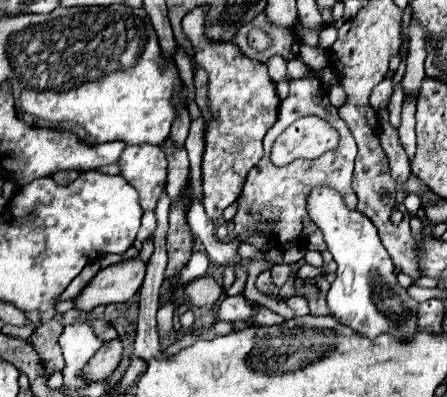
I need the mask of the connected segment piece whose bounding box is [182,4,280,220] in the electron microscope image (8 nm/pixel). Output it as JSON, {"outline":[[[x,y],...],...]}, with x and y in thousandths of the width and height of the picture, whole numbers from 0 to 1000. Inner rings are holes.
{"outline":[[[465,10],[438,15],[407,50],[407,76],[430,111],[434,151],[465,181],[465,272],[474,297],[456,327],[456,388],[452,388],[452,474],[456,524],[470,554],[488,554],[528,494],[564,418],[582,408],[586,348],[617,307],[626,247],[617,212],[600,186],[600,166],[550,146],[519,106],[479,106],[456,86],[456,50]]]}

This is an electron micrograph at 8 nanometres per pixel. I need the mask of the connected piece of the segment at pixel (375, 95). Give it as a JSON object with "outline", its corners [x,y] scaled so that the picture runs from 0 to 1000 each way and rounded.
{"outline":[[[879,194],[861,196],[846,212],[828,239],[828,264],[841,277],[866,270],[879,232]]]}

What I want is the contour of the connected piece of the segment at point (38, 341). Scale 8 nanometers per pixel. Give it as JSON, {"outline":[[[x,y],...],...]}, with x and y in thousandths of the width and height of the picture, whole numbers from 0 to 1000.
{"outline":[[[125,791],[107,816],[85,821],[67,851],[67,861],[72,861],[76,882],[89,892],[94,917],[103,922],[107,942],[139,932],[139,922],[143,922],[143,902],[139,902],[134,866],[130,866],[130,851],[143,831],[139,806],[143,806],[139,791]]]}

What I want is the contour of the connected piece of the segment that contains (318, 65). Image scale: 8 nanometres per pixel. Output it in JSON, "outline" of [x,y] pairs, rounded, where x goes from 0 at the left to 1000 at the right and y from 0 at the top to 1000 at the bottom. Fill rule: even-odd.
{"outline":[[[676,121],[671,126],[671,141],[680,146],[680,156],[685,161],[694,161],[698,171],[707,171],[707,176],[720,176],[720,171],[729,171],[734,166],[734,141],[725,141],[725,131],[720,126],[711,126],[711,121]]]}

